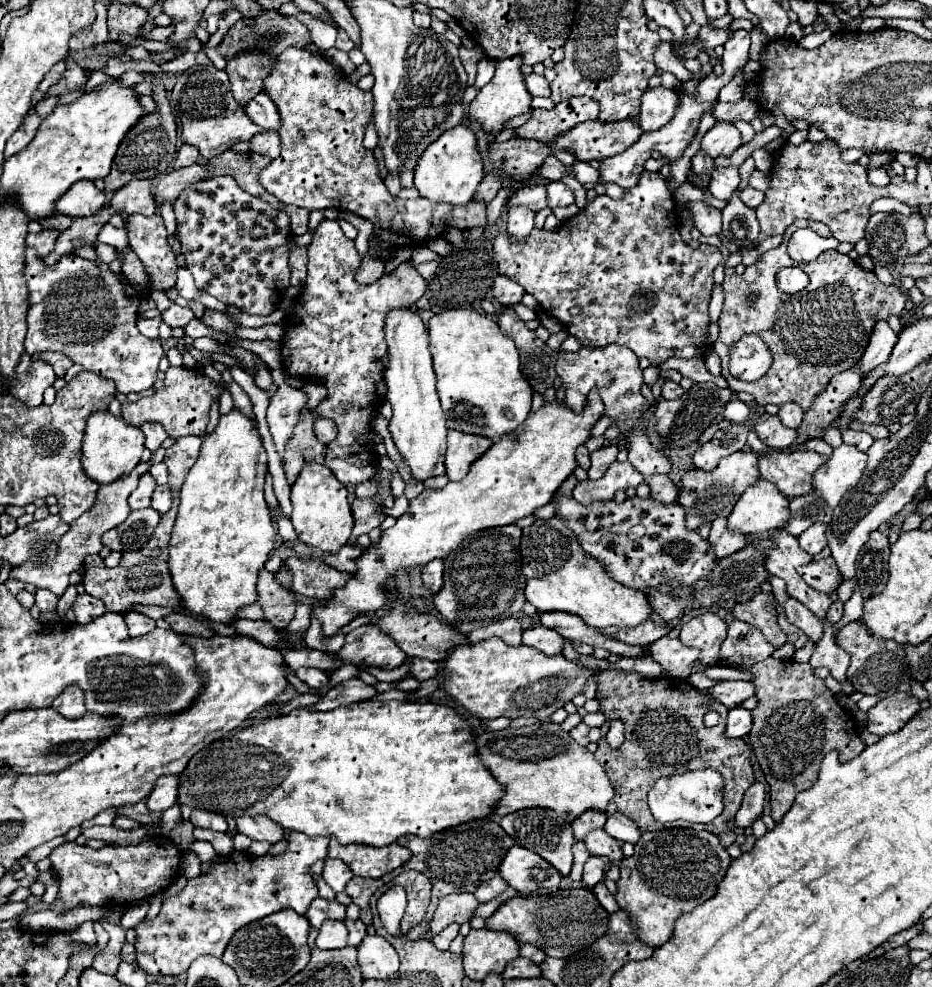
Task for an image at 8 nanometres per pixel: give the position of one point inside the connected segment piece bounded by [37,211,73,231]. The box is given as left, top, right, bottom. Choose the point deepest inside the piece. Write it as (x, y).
(58, 220)

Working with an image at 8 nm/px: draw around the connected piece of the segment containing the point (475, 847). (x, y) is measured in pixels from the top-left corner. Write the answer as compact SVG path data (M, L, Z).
M469 821L469 825L459 825L457 829L447 829L445 833L435 833L433 837L427 837L427 839L421 839L415 835L405 835L405 837L399 837L397 843L403 847L409 847L413 853L405 865L401 865L391 875L385 875L381 879L353 877L345 889L353 897L353 903L361 907L361 921L365 921L365 917L369 913L371 887L383 887L383 885L391 883L403 869L417 869L419 873L423 873L431 879L433 895L431 895L431 907L427 913L427 921L431 921L435 905L441 897L445 897L449 893L473 893L477 889L477 885L481 885L483 881L489 881L497 873L505 853L509 851L509 847L515 845L515 841L495 821Z

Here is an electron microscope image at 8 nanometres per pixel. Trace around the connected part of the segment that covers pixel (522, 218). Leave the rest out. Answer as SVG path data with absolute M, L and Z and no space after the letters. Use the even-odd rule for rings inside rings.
M511 207L509 209L509 221L507 221L507 231L513 239L525 239L531 229L535 227L535 211L531 211L529 207Z

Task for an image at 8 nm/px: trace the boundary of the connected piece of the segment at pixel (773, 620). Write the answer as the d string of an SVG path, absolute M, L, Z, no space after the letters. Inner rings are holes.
M759 593L753 597L753 601L743 605L737 603L737 607L733 609L733 617L759 627L769 643L775 643L779 639L782 639L782 645L787 642L786 634L777 625L775 597L771 593Z

